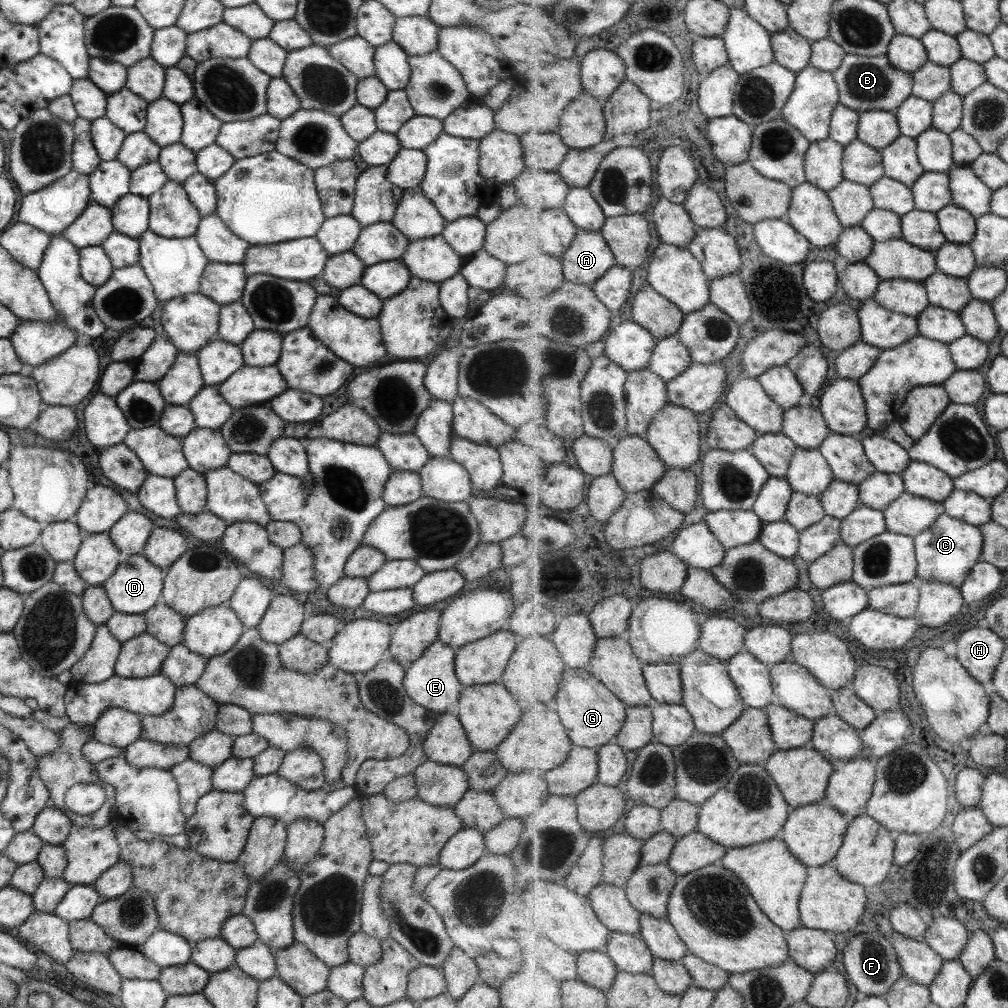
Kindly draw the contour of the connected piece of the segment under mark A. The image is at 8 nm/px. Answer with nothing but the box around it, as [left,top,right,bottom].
[562,228,616,287]

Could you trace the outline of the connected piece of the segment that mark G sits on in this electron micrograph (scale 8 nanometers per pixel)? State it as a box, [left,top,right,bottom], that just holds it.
[559,668,628,749]

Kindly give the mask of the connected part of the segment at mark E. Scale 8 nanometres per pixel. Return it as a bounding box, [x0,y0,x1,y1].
[402,640,463,713]

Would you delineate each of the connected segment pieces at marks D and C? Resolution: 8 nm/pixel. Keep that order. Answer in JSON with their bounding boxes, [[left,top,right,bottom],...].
[[101,554,165,614],[916,513,984,589]]

